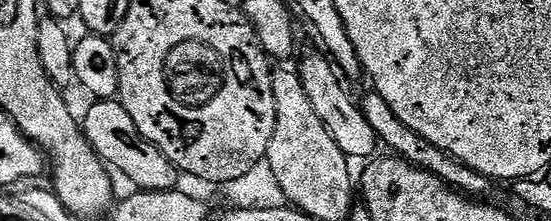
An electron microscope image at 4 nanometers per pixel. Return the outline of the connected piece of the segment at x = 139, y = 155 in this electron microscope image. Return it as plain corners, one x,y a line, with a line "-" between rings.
101,99
91,105
93,107
82,115
82,126
85,137
104,164
113,172
121,171
136,186
133,188
140,191
171,191
177,186
176,166
153,143
146,141
142,133
138,133
138,125
134,125
130,113
126,113
126,109
119,101

